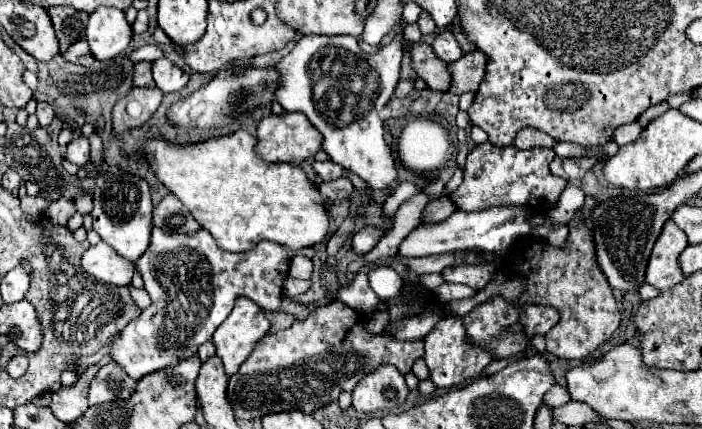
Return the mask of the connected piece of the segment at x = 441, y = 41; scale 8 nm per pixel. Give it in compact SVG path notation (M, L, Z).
M442 32L440 36L436 36L432 48L434 48L434 52L436 52L438 58L448 60L448 62L456 62L462 56L462 48L456 42L456 38L452 36L452 32Z

